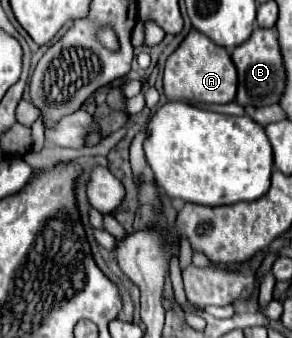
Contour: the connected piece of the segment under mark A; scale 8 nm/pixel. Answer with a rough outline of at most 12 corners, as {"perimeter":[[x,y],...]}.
{"perimeter":[[191,29],[163,73],[167,101],[235,101],[223,47]]}

